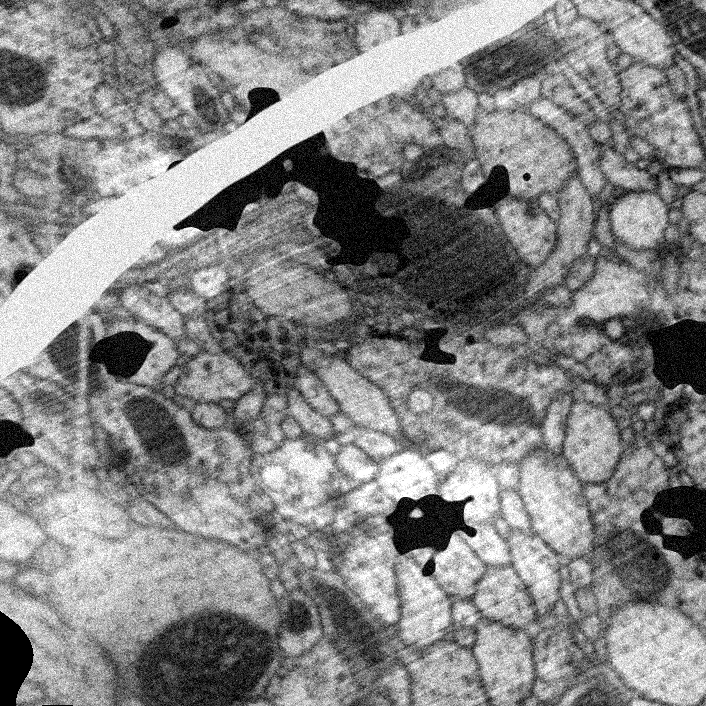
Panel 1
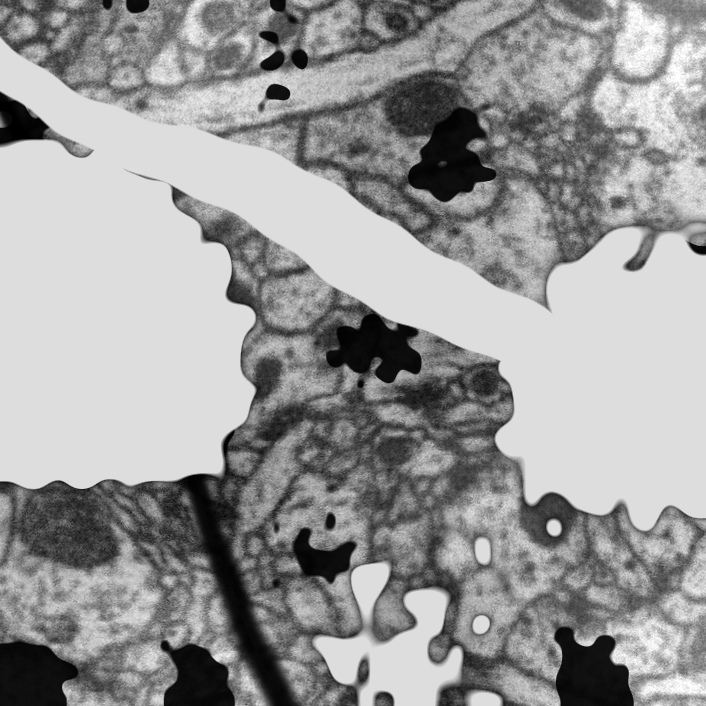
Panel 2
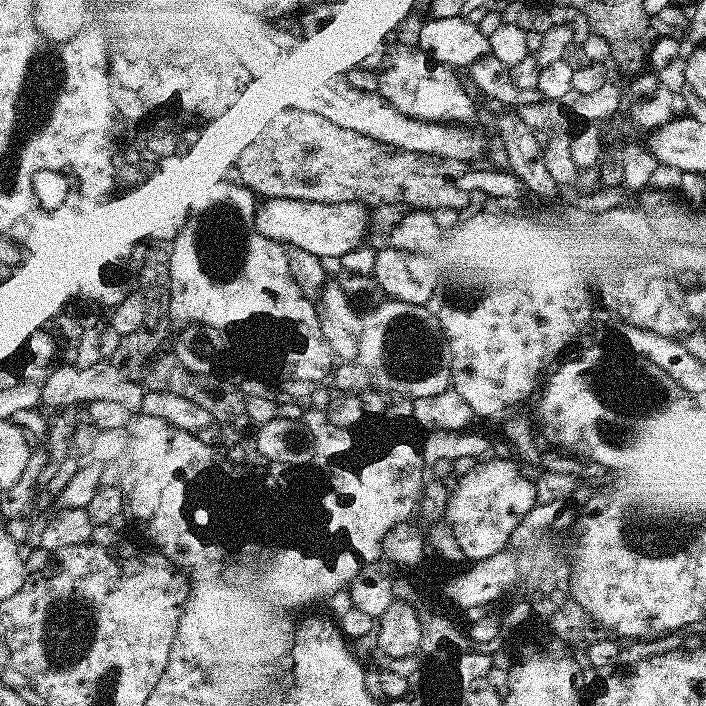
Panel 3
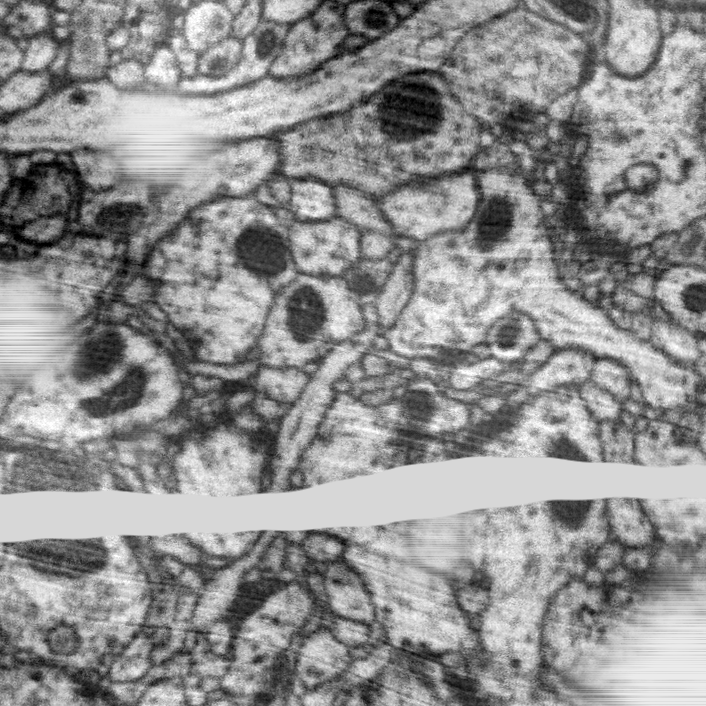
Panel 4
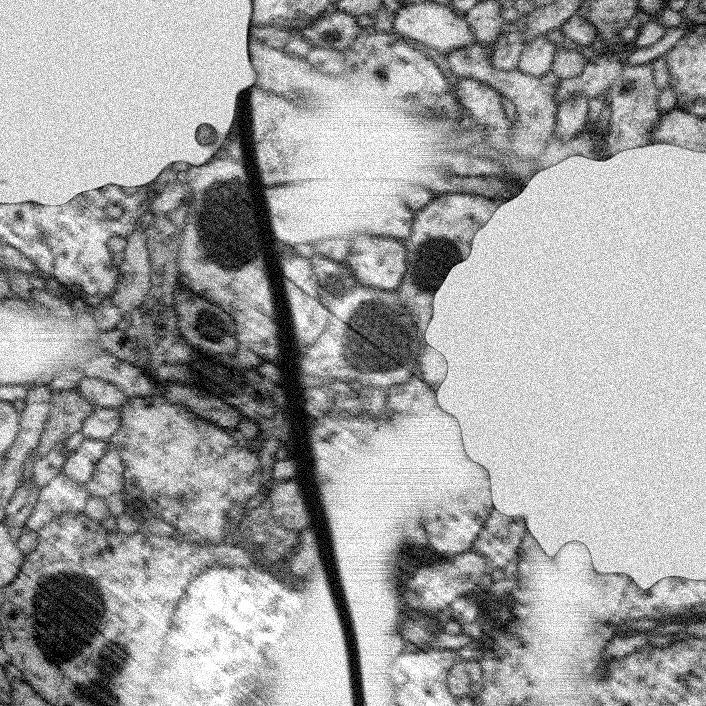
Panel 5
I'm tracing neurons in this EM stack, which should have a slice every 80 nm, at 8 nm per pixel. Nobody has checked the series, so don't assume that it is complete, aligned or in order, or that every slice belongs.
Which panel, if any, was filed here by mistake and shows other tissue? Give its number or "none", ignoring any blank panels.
1

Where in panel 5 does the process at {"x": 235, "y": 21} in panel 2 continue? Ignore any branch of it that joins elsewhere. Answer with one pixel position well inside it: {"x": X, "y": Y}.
{"x": 485, "y": 19}

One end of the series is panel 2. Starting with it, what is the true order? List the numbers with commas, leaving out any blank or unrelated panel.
2, 4, 3, 5

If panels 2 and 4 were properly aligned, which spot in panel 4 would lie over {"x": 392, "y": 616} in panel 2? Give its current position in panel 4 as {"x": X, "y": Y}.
{"x": 427, "y": 610}

